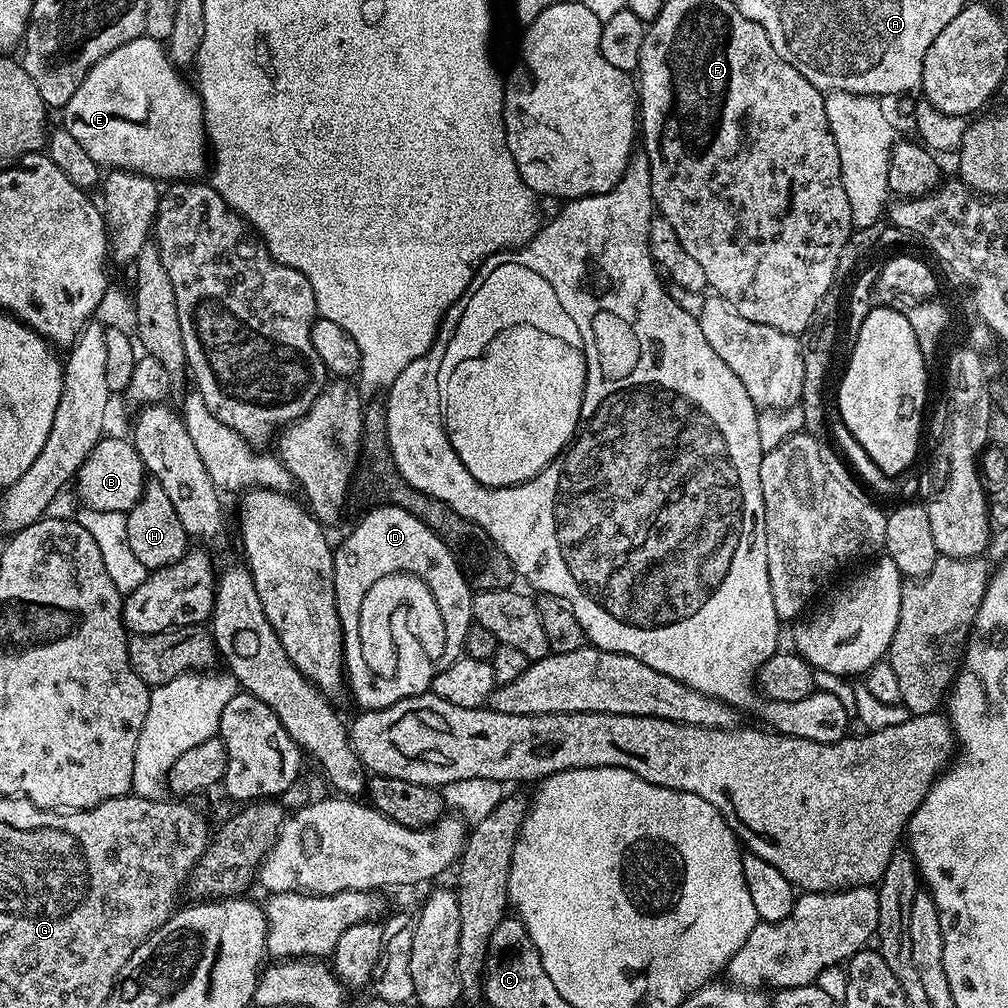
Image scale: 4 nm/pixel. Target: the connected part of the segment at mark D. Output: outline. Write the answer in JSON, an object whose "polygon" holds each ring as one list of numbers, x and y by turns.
{"polygon":[[387,502,379,505,381,508,372,508,356,525,352,528,352,533,345,538,339,545,334,548,332,561,334,562,334,594,336,595,336,605,338,606,338,618,340,619,340,629,344,635,344,666,346,669,346,688,350,693,352,691,352,700,357,704,357,709,373,712,374,710,382,710,386,706,394,706,394,702,402,702,402,698,398,698,398,694,402,692,392,692,396,696,386,696,386,690,380,688,380,684,374,684,372,678,376,682,386,680,382,676,378,676,376,672,370,670,370,666,364,662,362,652,360,652,360,638,358,638,358,616,362,616,364,612,364,602,369,596,377,595,378,588,376,583,385,576,389,581,398,578,398,574,410,574,418,576,420,580,424,580,428,584,426,592,430,594,438,618,440,618,440,626,442,626,442,644,446,644,446,654,444,654,444,665,450,666,455,660,460,659,464,651,464,639,466,638,466,630,474,623,472,619,472,597,473,589,468,586,468,579,462,574,460,563,454,558,454,554,450,554,450,550,442,542,442,538,438,538,438,534,434,534,434,530,430,530,430,526,426,526,422,522,418,522,418,518,414,518,414,514,410,514,406,510,402,510,398,506]]}

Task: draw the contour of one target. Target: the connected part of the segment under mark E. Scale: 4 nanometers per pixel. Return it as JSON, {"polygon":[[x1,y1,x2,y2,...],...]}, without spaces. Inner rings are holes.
{"polygon":[[139,36,106,54,82,78,82,86,74,90,74,98,62,109,62,127,77,140,104,168,141,173,152,179,182,182,195,179,210,160,210,145,204,130,204,107,195,87,187,88,180,81,181,69,173,64,167,47,149,36]]}

